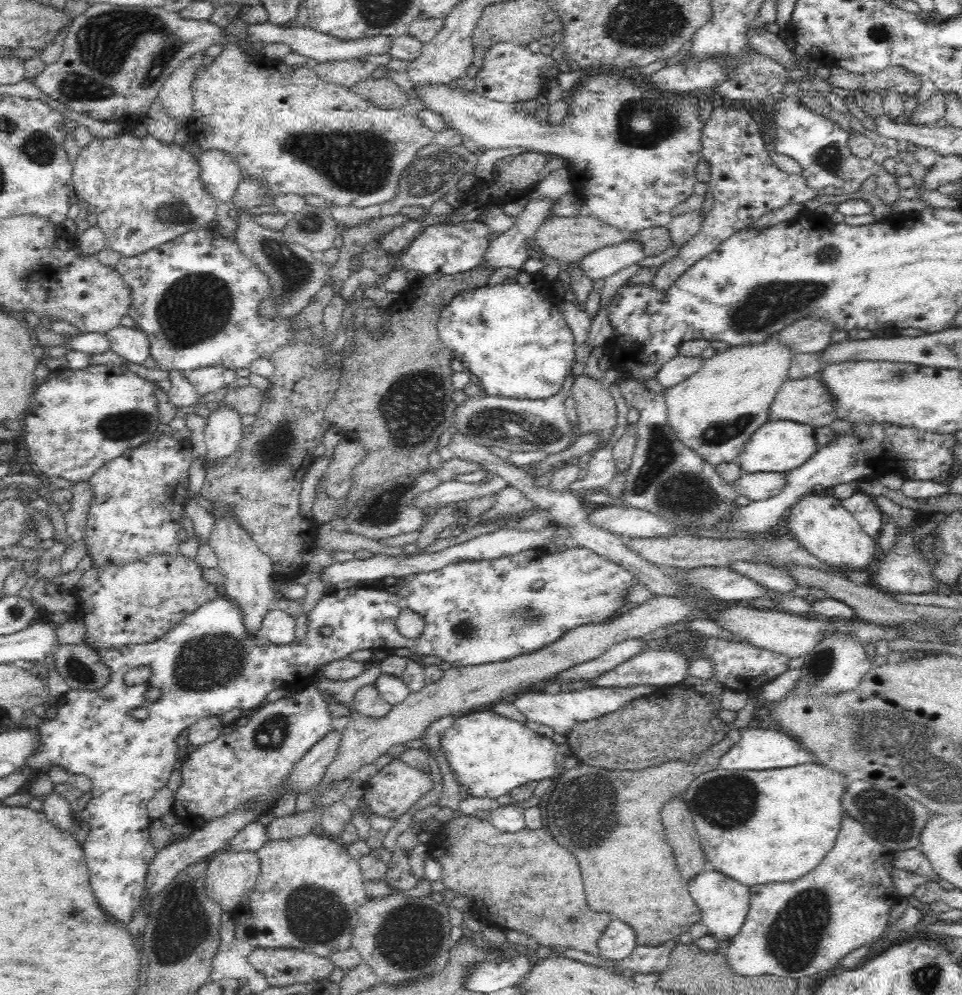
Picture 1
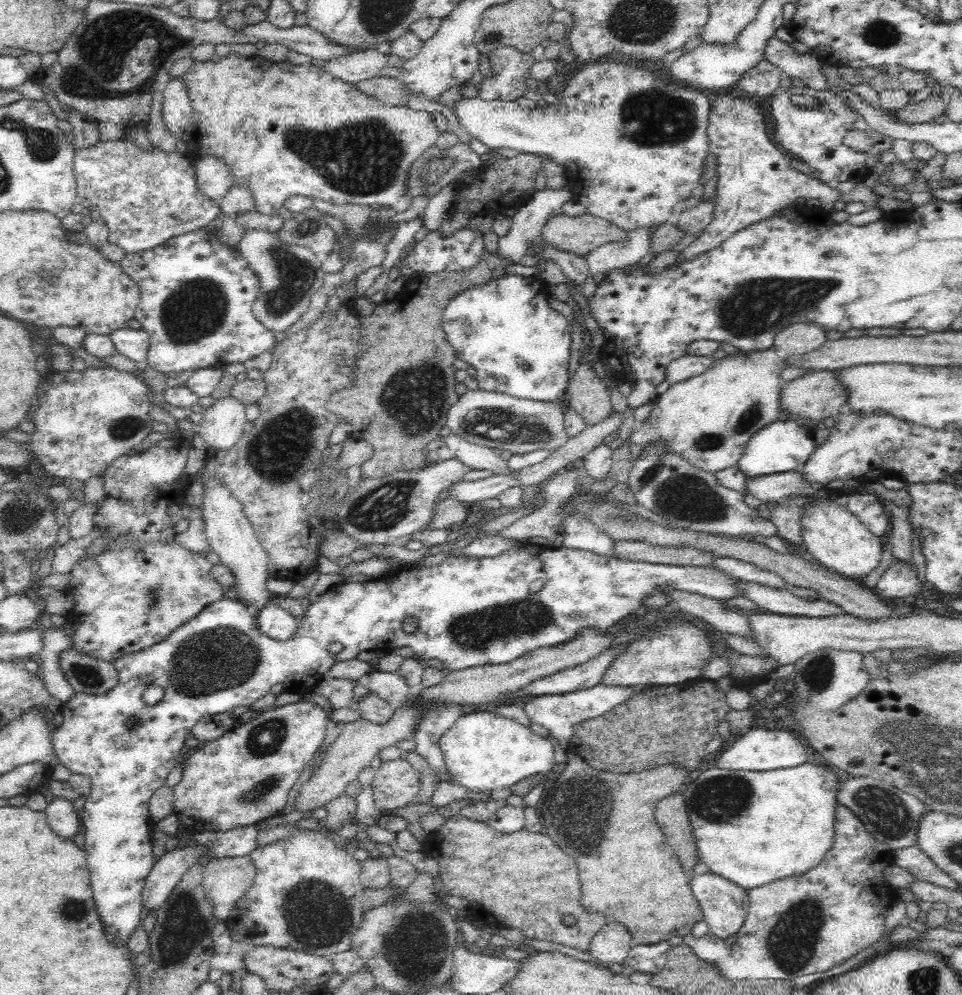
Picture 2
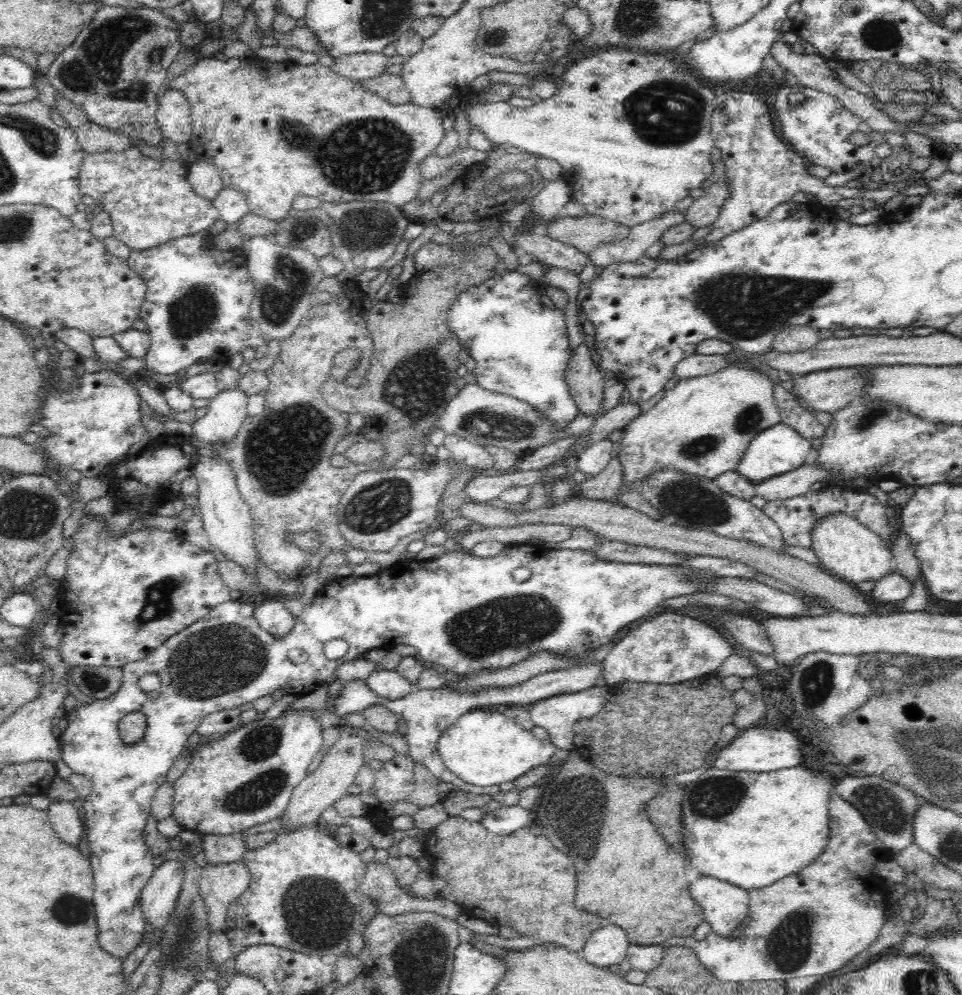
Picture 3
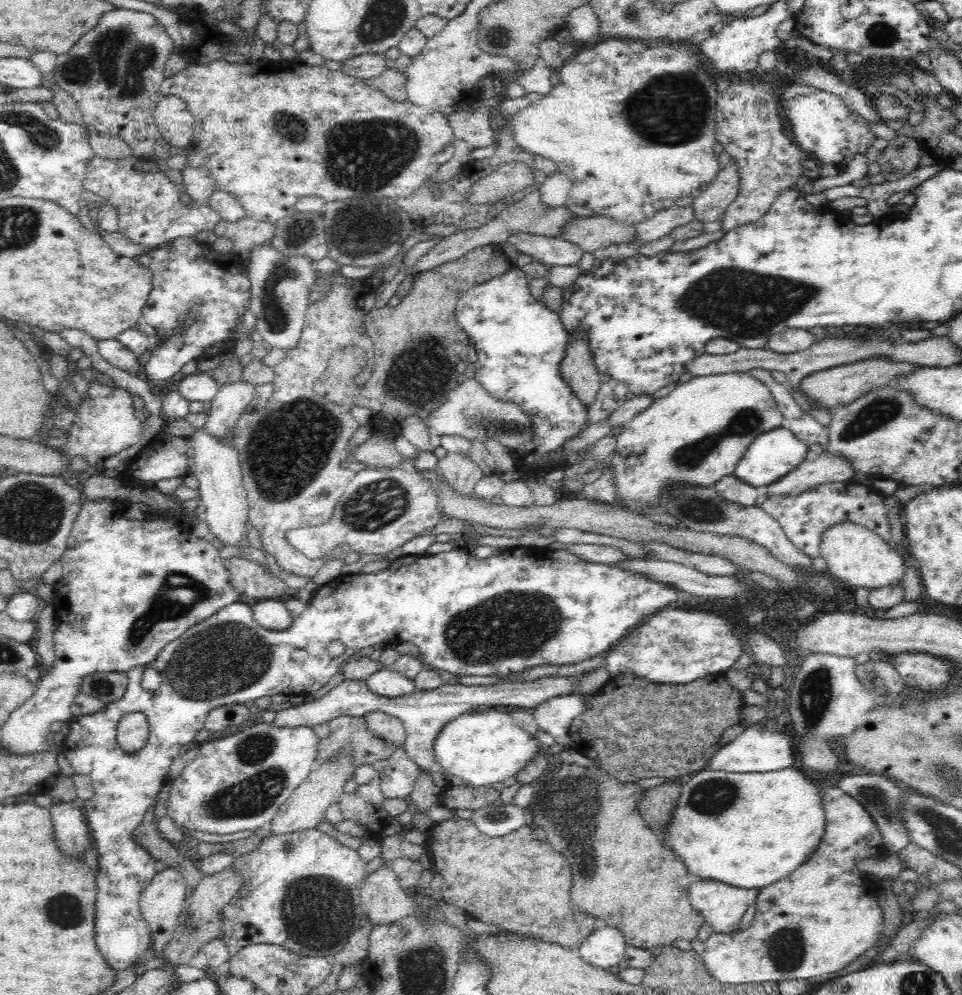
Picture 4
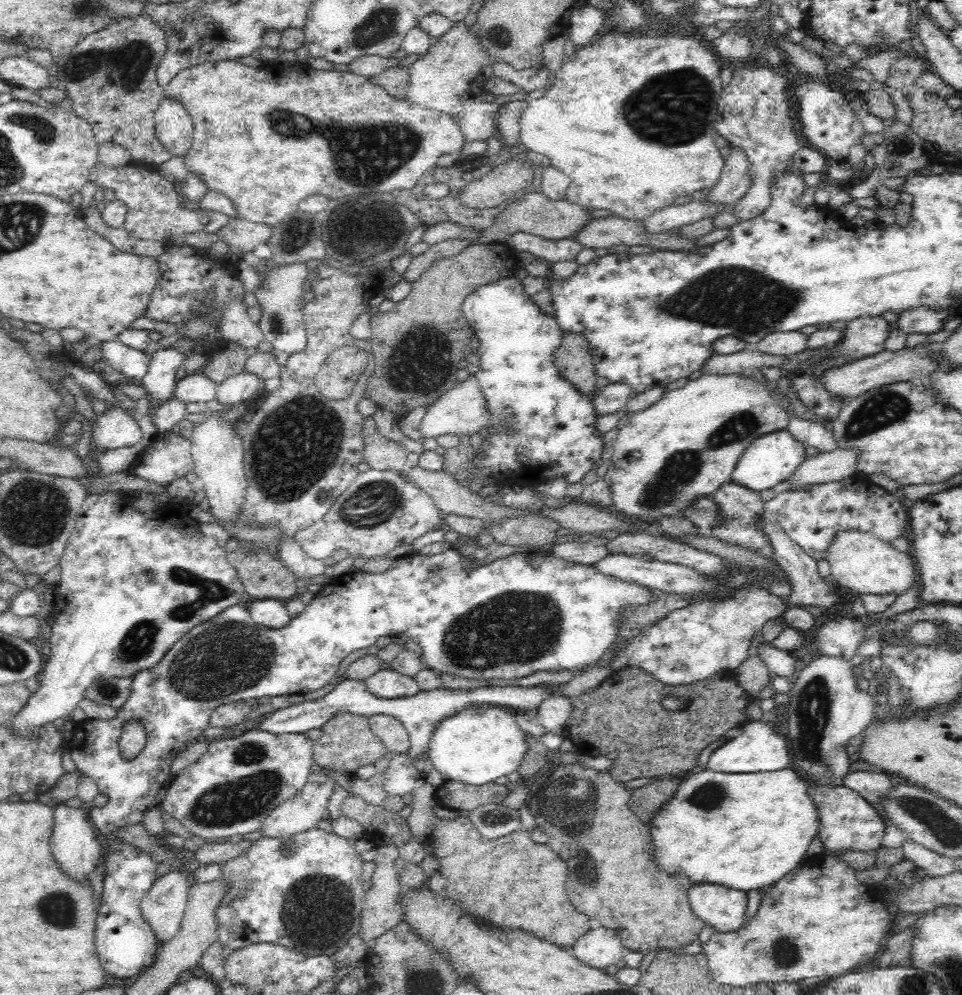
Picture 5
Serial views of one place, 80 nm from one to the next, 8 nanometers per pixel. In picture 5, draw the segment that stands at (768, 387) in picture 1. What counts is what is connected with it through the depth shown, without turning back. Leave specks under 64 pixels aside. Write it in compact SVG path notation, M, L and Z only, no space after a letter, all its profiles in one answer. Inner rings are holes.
M746 374L701 375L697 380L692 380L692 382L688 381L685 386L678 388L678 390L664 393L662 398L653 406L634 414L634 416L628 417L628 422L618 432L618 440L614 444L614 452L611 455L609 468L603 477L611 488L614 509L622 513L622 515L640 520L640 522L654 526L661 525L664 517L678 515L684 508L687 508L688 504L694 498L706 496L706 494L713 494L726 480L731 480L731 474L735 469L736 463L740 460L746 448L749 448L754 440L760 439L760 436L785 429L786 424L788 424L788 417L789 415L776 404L776 400L771 395L770 390L752 377L746 376Z

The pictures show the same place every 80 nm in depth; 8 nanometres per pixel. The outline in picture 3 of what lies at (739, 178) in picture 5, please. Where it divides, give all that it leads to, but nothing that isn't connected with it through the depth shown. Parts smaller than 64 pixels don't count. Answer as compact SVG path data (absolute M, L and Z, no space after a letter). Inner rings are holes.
M725 178L709 185L699 199L695 199L691 206L684 212L684 223L688 223L694 227L704 228L711 226L718 218L720 206L724 204L724 200L728 198L728 186Z

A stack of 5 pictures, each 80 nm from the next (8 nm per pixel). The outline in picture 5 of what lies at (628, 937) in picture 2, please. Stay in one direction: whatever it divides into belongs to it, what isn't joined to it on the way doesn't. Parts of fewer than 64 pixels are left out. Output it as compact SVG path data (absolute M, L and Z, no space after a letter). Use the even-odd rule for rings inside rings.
M600 925L591 928L570 948L580 962L598 969L616 965L624 958L624 950L619 934Z

